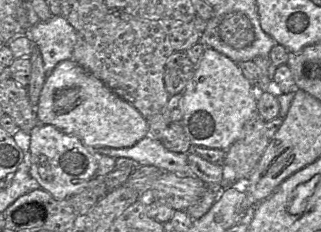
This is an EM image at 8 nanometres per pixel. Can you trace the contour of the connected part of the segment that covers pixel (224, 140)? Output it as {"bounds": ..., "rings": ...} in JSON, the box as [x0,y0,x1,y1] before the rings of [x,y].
{"bounds":[183,47,257,150],"rings":[[[206,47],[183,91],[184,132],[192,146],[227,150],[242,135],[245,123],[257,112],[253,83],[228,56]]]}

